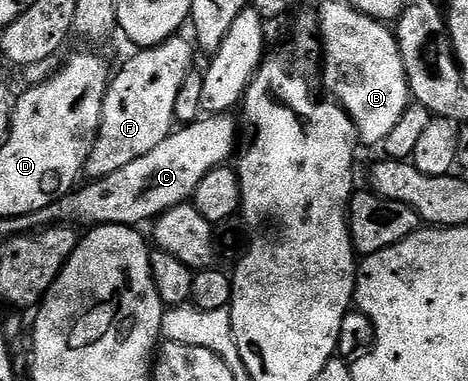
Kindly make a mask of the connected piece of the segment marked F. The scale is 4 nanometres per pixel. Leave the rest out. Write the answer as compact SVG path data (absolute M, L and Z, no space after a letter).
M176 35L163 41L160 45L154 45L152 49L139 49L123 65L119 74L110 78L107 86L107 94L103 100L103 118L99 124L99 136L95 139L95 146L87 160L86 176L91 179L108 177L113 171L121 171L128 163L133 163L141 155L149 155L161 139L168 137L176 124L174 104L177 102L178 92L188 73L192 72L191 65L197 58L197 49L190 40L183 35Z

